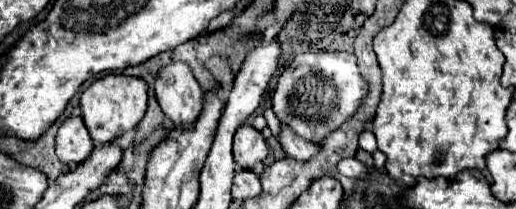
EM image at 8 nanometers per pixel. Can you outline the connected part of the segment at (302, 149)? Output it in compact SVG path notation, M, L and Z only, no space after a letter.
M281 123L281 131L279 131L279 143L283 147L283 151L295 159L311 159L315 153L319 153L319 147L315 143L309 143L305 139L301 139L299 135L293 133L293 129L285 123Z

